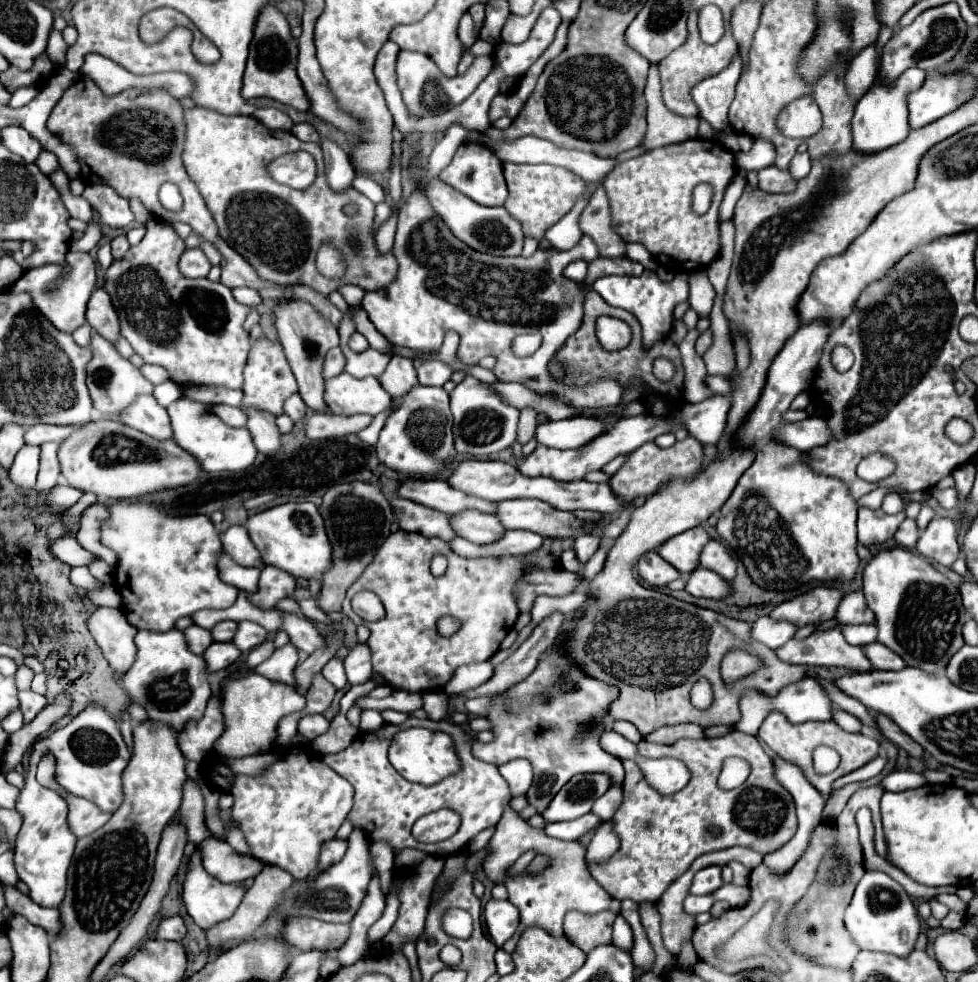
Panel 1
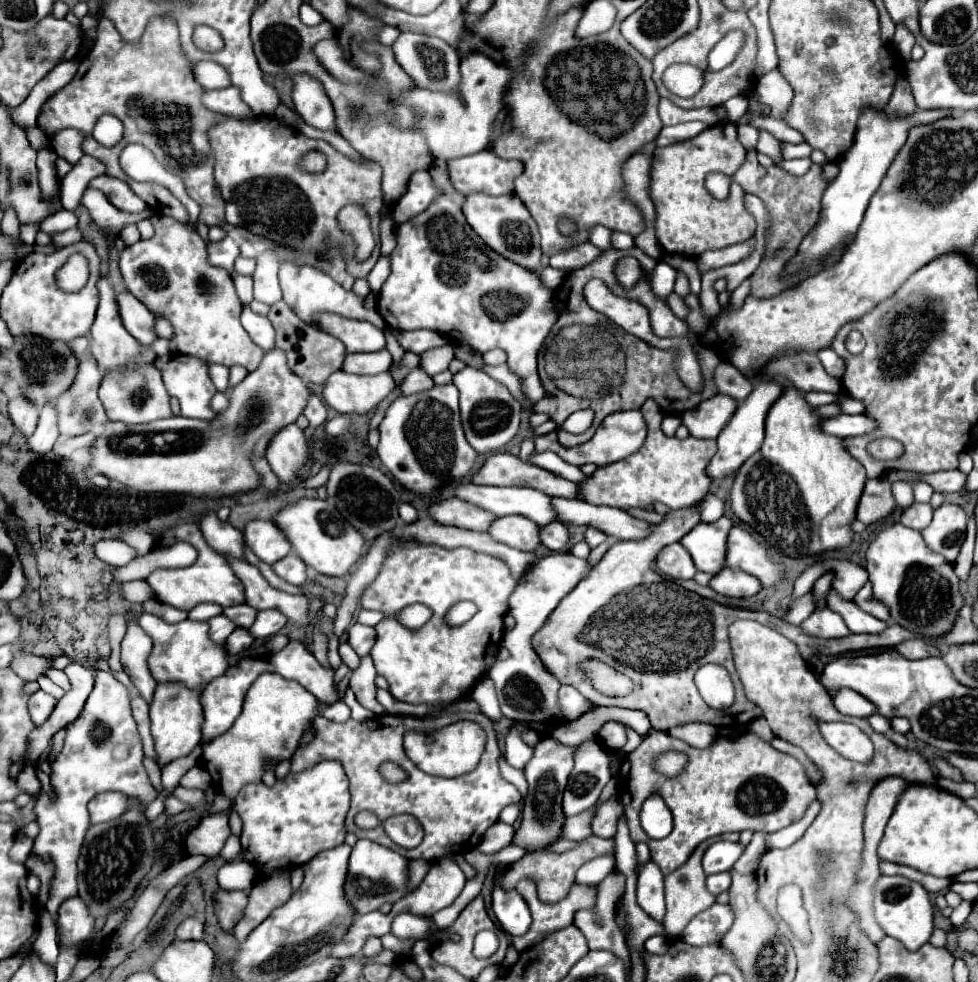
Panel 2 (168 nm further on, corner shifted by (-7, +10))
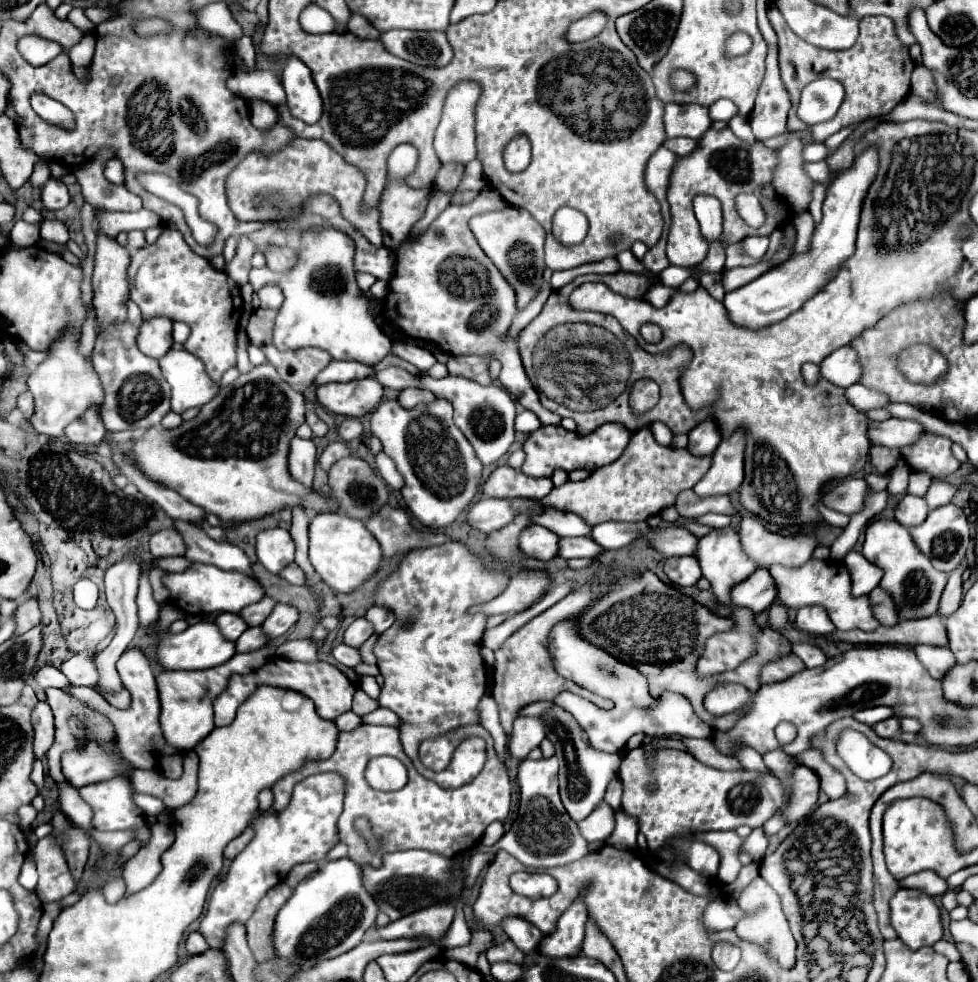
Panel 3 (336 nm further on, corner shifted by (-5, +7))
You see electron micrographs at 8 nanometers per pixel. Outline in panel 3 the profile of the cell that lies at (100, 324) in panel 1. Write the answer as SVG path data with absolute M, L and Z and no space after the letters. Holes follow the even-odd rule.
M156 317L150 321L142 321L140 325L140 335L138 335L138 347L142 349L142 353L146 353L148 357L160 359L162 355L166 355L172 347L172 323L170 319L164 317Z

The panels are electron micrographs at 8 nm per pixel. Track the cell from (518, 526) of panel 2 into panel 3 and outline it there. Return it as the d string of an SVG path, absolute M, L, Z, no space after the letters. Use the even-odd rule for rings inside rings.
M530 525L522 531L520 549L528 557L536 557L540 561L550 561L558 557L558 541L560 537L542 525Z

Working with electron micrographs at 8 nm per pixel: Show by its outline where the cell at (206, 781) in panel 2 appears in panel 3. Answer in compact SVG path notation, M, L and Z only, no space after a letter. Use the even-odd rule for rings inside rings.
M130 649L130 651L126 651L120 657L116 668L124 687L128 689L131 695L130 707L126 710L113 707L101 695L92 693L90 687L68 687L64 691L70 693L70 695L74 695L74 697L78 697L80 701L92 705L92 708L110 717L110 721L114 721L116 735L120 739L118 751L122 753L122 757L126 757L132 763L134 769L150 769L150 771L156 771L162 777L178 779L182 775L184 751L178 751L176 747L168 745L166 739L164 739L164 735L162 735L162 729L160 729L160 697L158 697L156 685L152 687L152 683L150 683L150 679L154 679L154 673L150 669L148 659L144 657L142 651Z

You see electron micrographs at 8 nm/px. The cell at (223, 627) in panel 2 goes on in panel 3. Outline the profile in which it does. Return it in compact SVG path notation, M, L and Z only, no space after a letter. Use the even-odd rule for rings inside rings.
M220 613L216 617L216 625L220 627L222 635L230 641L236 641L248 629L246 621L238 613Z

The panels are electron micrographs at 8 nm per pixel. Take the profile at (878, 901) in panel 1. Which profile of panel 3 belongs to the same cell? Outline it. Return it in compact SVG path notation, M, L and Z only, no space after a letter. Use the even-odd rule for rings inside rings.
M900 889L890 901L890 919L898 937L918 949L942 939L940 909L932 897L914 889Z

